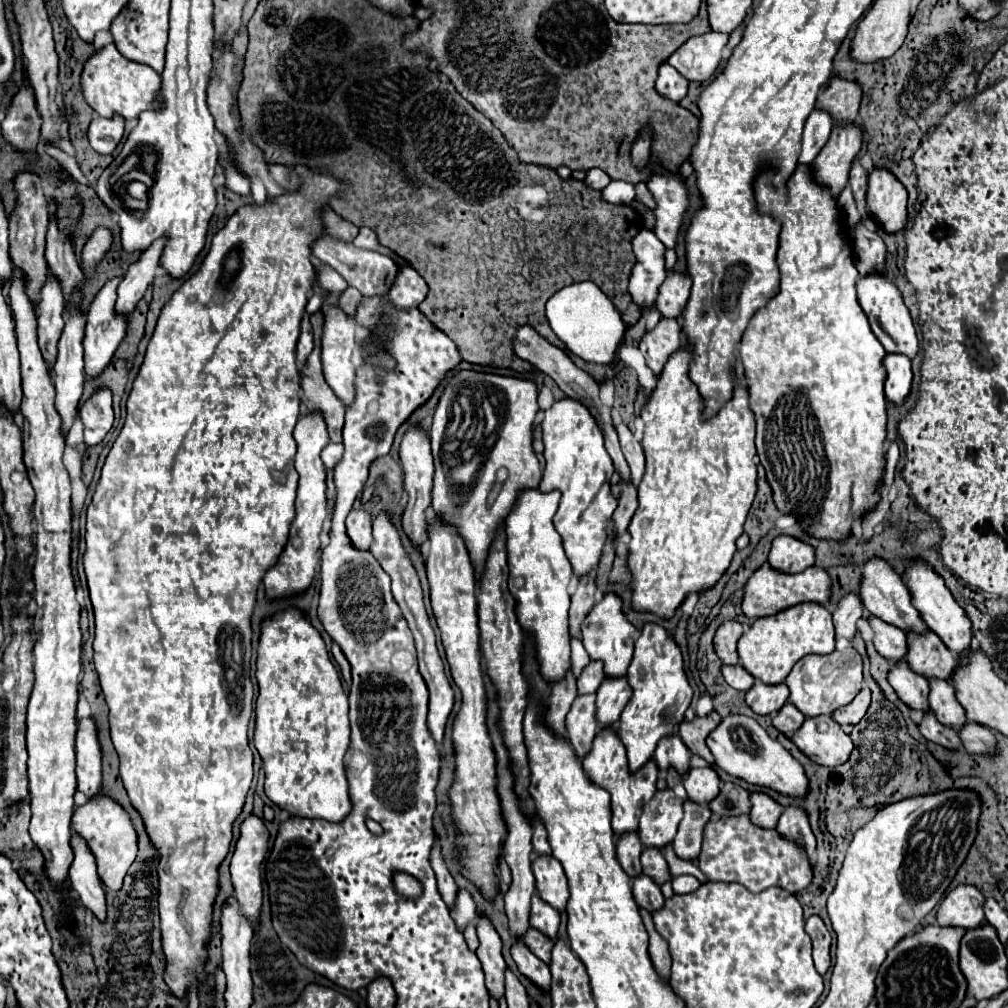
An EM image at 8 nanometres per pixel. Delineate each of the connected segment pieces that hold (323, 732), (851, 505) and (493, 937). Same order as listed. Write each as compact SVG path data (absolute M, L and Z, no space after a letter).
M288 609L262 623L258 659L256 659L258 699L256 699L256 735L254 743L264 761L266 795L274 805L294 817L326 819L340 823L352 811L350 785L346 779L344 755L350 747L348 697L342 689L336 667L332 665L320 633L306 621L306 617Z
M796 167L792 177L786 183L786 193L778 191L772 187L772 171L762 171L758 181L756 181L756 199L758 199L758 209L762 213L770 213L776 219L782 221L782 231L780 231L780 247L778 247L778 269L782 275L780 281L780 293L770 299L770 303L760 309L748 329L742 335L740 341L740 359L744 365L744 383L750 393L750 409L754 413L756 421L756 451L760 457L762 467L766 469L766 481L772 489L772 497L776 507L784 515L792 515L798 519L802 531L816 539L826 539L826 541L844 541L846 537L852 535L852 525L856 519L862 519L868 511L872 511L880 503L880 485L884 477L884 465L886 465L886 451L884 451L884 441L886 441L886 395L884 395L884 381L886 381L886 369L884 369L884 347L880 341L876 341L876 335L872 333L868 325L868 317L860 309L856 301L856 279L858 279L858 269L854 265L854 251L852 243L848 243L848 235L842 231L842 221L840 221L840 209L828 189L814 185L810 167Z
M478 917L476 927L480 939L476 955L486 975L486 989L496 1001L500 1001L500 997L504 997L504 971L506 971L506 963L502 957L502 941L486 917Z

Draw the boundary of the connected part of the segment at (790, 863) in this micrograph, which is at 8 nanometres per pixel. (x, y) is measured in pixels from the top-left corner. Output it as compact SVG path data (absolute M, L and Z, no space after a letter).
M712 815L698 867L710 881L740 883L752 893L760 893L772 885L784 887L790 893L798 893L812 881L812 867L802 845L794 845L794 841L782 839L778 831L764 831L752 825L748 817L718 819Z

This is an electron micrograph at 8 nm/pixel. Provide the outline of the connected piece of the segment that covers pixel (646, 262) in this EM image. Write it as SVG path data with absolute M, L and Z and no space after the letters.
M642 229L636 241L632 241L632 245L637 260L629 279L628 292L632 293L632 299L642 309L650 309L658 295L658 287L666 279L664 271L666 249L664 245L660 245L658 237L648 229Z

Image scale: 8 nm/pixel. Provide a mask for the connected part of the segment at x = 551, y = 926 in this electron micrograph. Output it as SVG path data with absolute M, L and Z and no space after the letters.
M534 895L532 897L530 925L534 929L538 929L540 933L544 933L546 937L550 937L552 941L556 941L556 933L558 933L558 925L560 925L560 915L556 913L556 909L552 909L548 903L544 903L538 895Z

